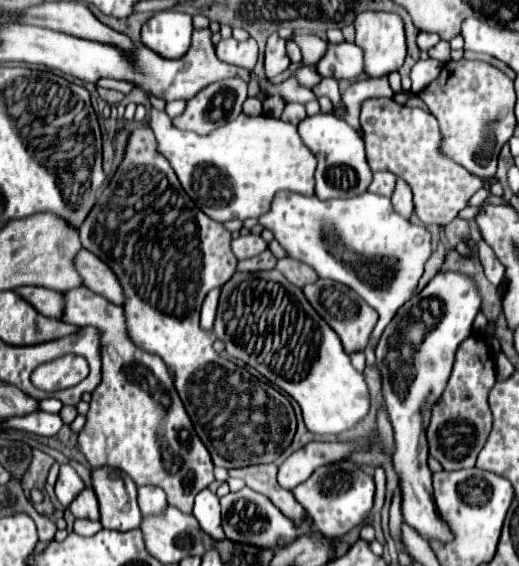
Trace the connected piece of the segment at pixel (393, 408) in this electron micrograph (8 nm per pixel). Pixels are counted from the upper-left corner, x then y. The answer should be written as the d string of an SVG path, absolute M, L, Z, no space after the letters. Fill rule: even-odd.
M457 271L437 273L421 293L413 295L409 303L397 311L375 347L377 367L383 375L387 413L395 431L393 463L403 489L403 519L425 541L451 543L455 539L433 503L433 475L427 465L425 423L429 421L429 407L439 399L451 375L455 351L473 331L473 319L479 311L481 295L469 275ZM391 349L395 351L395 357L391 357Z

